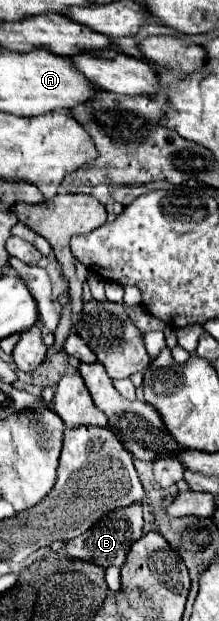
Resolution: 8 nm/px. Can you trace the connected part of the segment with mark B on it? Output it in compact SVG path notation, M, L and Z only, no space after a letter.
M132 504L128 508L122 508L118 512L112 512L110 516L98 520L90 530L86 530L82 536L70 540L66 544L66 554L74 560L84 560L84 562L92 562L98 566L122 566L124 558L130 550L130 546L142 536L142 506L140 504Z

